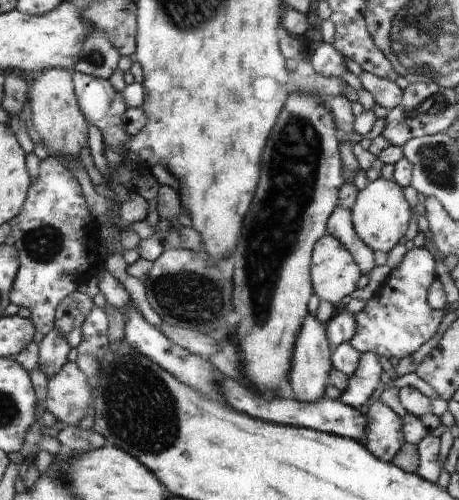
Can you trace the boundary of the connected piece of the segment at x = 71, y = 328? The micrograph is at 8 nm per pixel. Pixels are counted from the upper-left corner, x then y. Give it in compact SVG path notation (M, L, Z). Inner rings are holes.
M76 290L76 293L64 299L58 308L57 328L69 337L73 348L79 348L82 345L84 325L94 305L95 297Z

